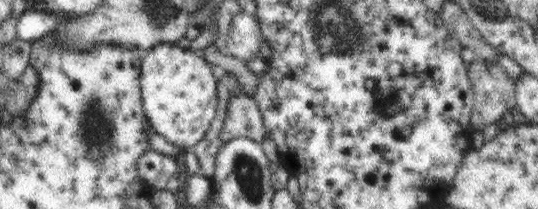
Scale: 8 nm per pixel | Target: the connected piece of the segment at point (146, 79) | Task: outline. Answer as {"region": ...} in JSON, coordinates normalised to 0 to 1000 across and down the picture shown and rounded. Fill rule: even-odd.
{"region":[[[301,201],[268,249],[262,278],[262,469],[271,565],[286,632],[335,703],[336,722],[355,718],[364,684],[375,675],[383,656],[381,636],[394,612],[394,574],[401,565],[407,498],[405,383],[394,321],[396,306],[379,282],[375,258],[338,230],[329,206]]]}

